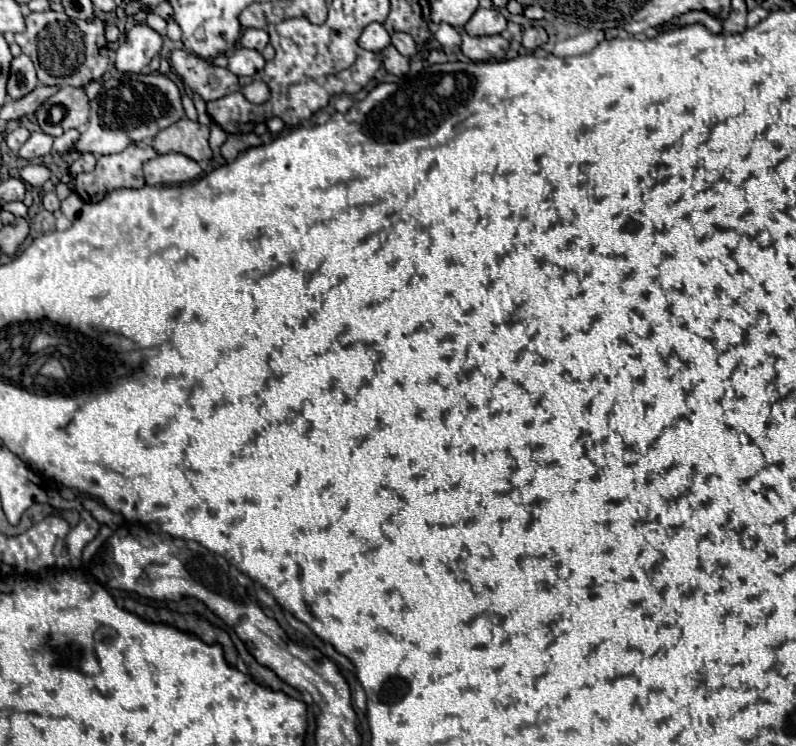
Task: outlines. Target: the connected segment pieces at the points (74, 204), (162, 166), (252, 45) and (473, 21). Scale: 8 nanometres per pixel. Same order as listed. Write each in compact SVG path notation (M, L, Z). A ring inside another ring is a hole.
M71 193L71 195L61 203L61 211L63 211L65 217L71 219L71 221L77 217L77 213L81 211L81 207L83 207L83 201L81 201L81 197L79 197L77 193Z
M167 153L145 161L143 173L147 185L187 183L201 175L201 165L183 153Z
M245 29L239 43L243 47L249 47L249 49L257 49L257 51L263 51L265 45L269 43L269 33L265 29Z
M479 7L465 25L465 31L473 37L497 35L503 33L505 29L507 29L507 19L497 9L483 9L483 7Z

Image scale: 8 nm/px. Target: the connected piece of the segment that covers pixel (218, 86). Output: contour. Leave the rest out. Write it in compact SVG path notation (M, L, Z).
M185 49L171 51L171 65L181 75L185 85L193 93L199 93L203 101L219 99L241 87L235 73L231 73L225 67L215 67L209 61L195 57L195 53L189 53Z

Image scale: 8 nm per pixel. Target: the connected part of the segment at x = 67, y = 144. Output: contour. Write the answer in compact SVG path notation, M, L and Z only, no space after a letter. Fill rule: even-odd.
M69 129L67 133L63 133L61 137L57 137L55 139L55 143L53 143L53 149L57 151L57 153L61 153L61 155L65 155L71 147L73 147L73 143L79 139L79 131L77 129Z

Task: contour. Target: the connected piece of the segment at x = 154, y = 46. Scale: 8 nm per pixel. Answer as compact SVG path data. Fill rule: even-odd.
M137 23L127 33L125 43L119 45L115 53L115 65L123 73L141 73L143 67L161 51L163 37L151 29L147 23Z

